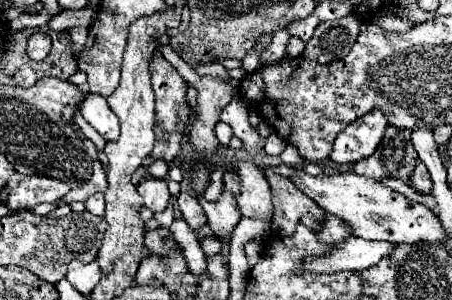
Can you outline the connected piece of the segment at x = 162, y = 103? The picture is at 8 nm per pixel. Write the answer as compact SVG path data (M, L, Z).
M161 52L153 54L153 58L149 62L149 72L151 72L151 84L153 84L155 100L157 100L157 142L155 142L153 152L149 154L151 160L145 160L145 166L153 160L165 160L167 164L173 164L175 158L181 154L181 140L183 140L185 130L191 122L191 108L189 108L187 98L185 98L189 84L161 56Z

